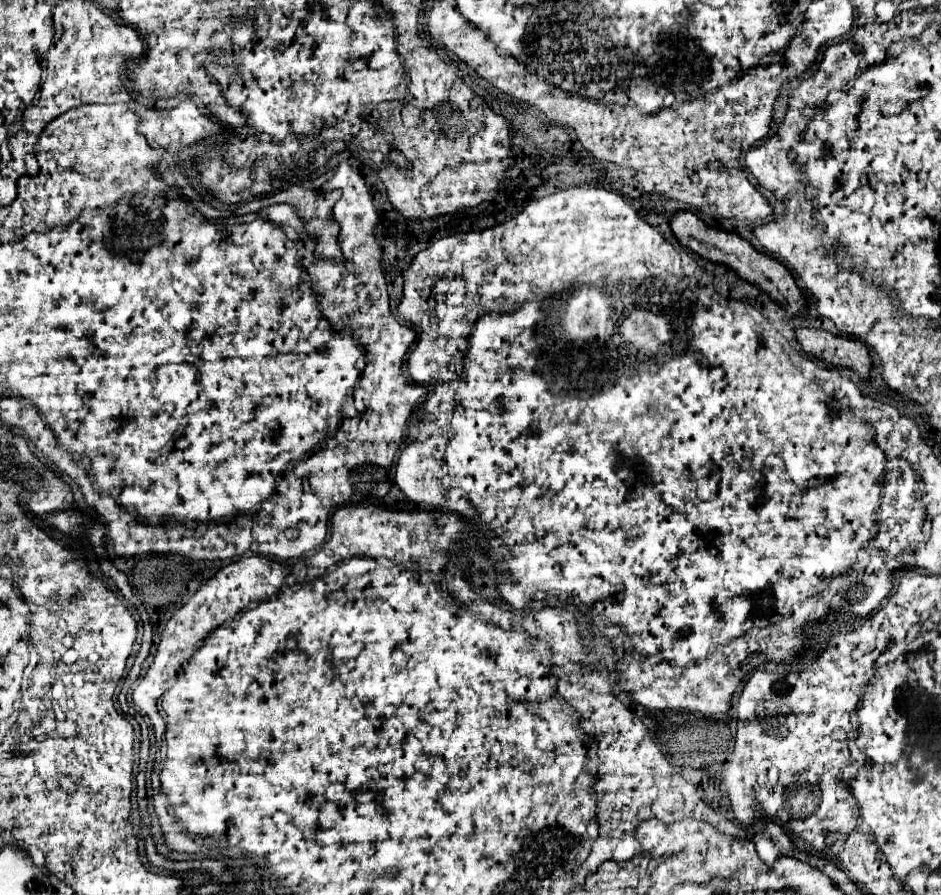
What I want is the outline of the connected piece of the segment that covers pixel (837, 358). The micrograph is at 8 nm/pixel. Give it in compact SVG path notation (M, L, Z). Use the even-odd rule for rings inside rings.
M803 326L797 328L795 334L797 334L797 342L805 352L819 356L833 366L853 368L855 372L859 372L863 380L869 378L869 368L871 368L869 352L865 344L861 344L859 340L843 338L827 330L815 330L815 328L803 328Z

